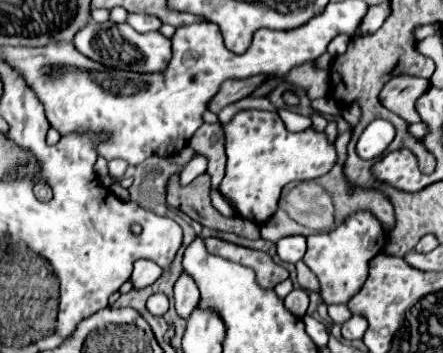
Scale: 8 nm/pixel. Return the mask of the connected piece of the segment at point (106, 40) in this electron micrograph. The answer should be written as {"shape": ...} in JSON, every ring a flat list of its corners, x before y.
{"shape":[[90,21,90,25,86,25,84,29,80,29,74,37,74,47,106,65,106,67,116,67,116,69,124,69,124,71,138,71,138,73,158,73,164,71,168,67,168,59,172,59,172,49,170,49,170,39,166,39,162,33,152,31,152,33,138,33,134,31,128,23,98,23,98,21]]}

